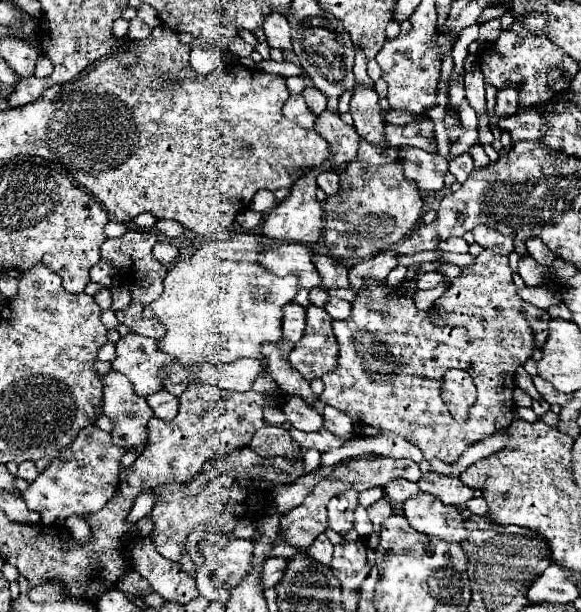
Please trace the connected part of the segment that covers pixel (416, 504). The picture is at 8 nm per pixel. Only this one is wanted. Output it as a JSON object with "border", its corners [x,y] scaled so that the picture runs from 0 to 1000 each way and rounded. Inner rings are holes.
{"border":[[[737,806],[702,815],[695,822],[695,842],[716,868],[733,871],[737,877],[792,891],[806,881],[806,864],[799,861],[792,832],[764,825],[757,815]]]}

